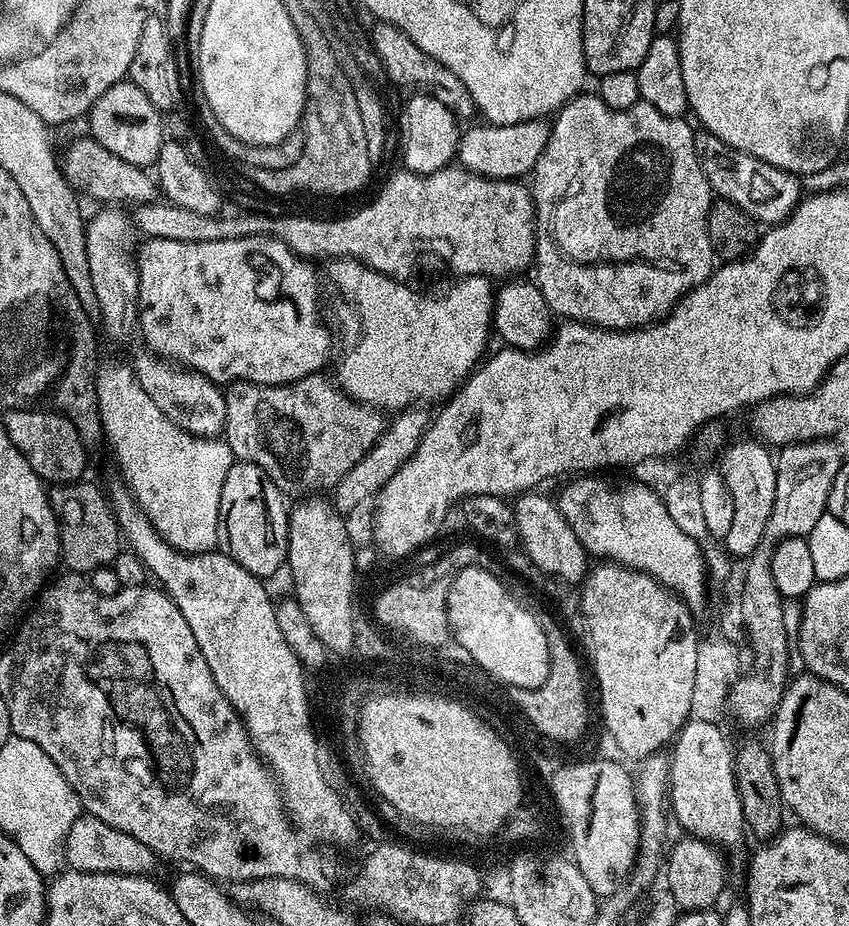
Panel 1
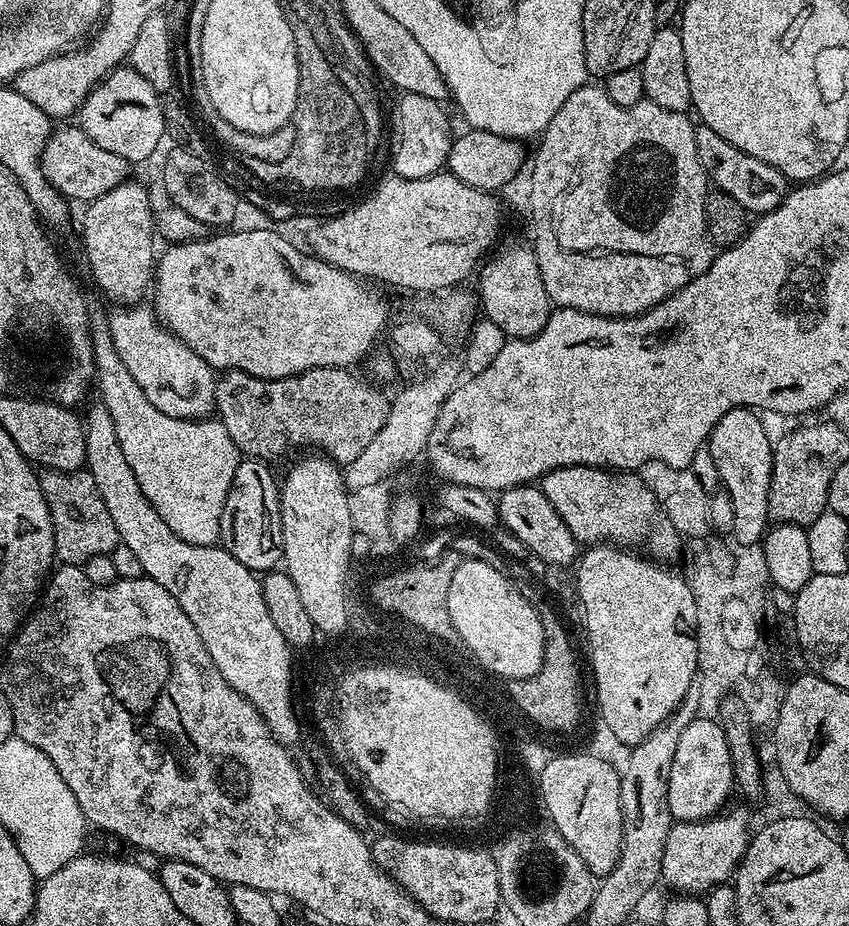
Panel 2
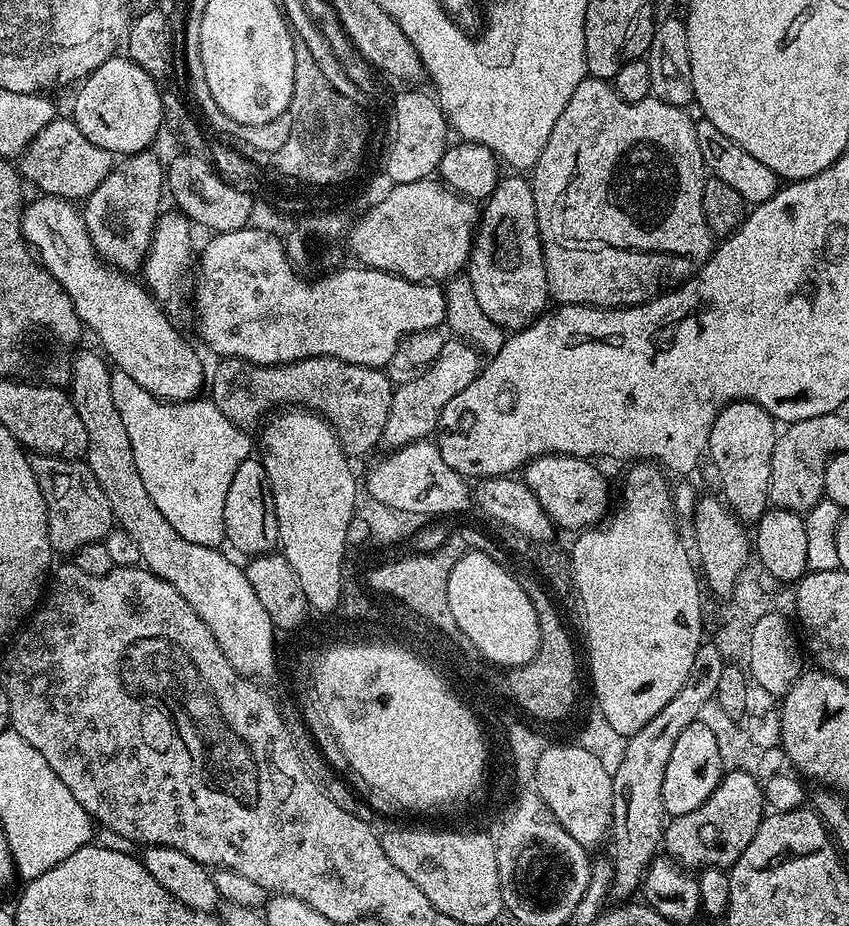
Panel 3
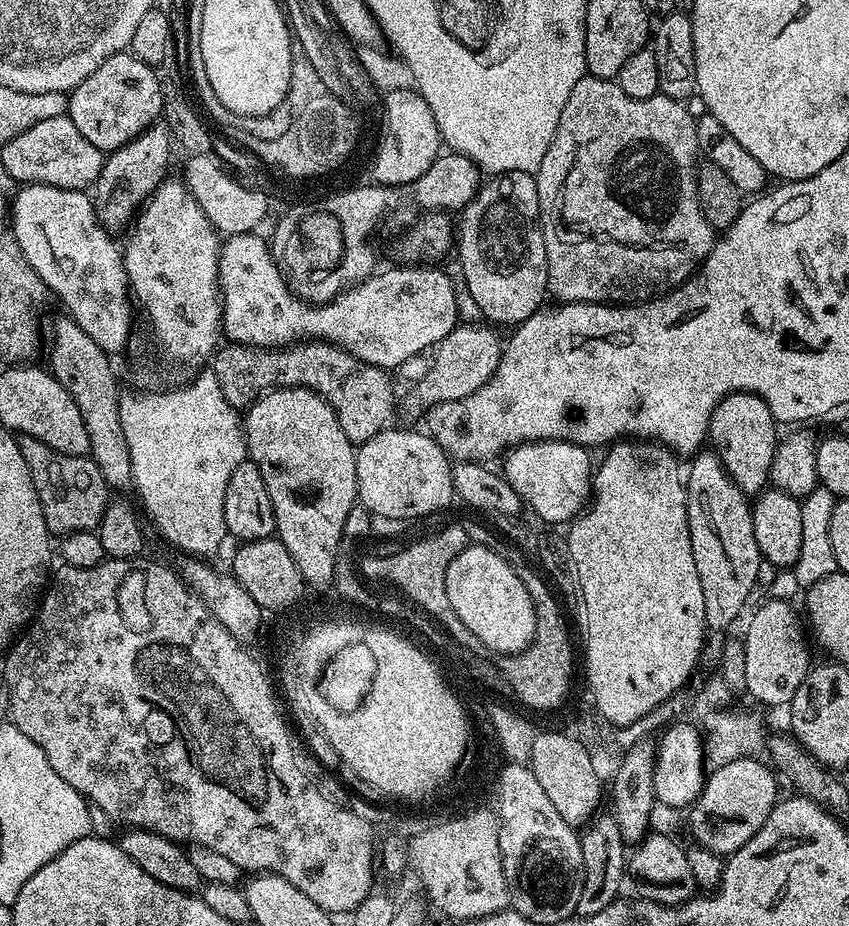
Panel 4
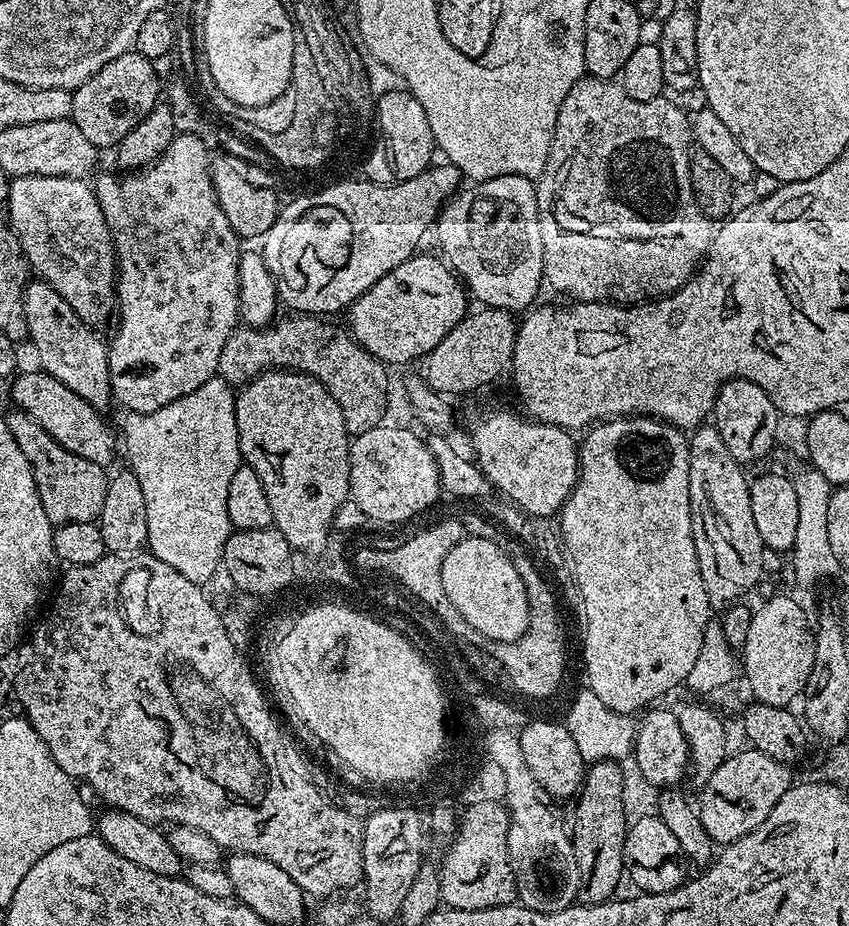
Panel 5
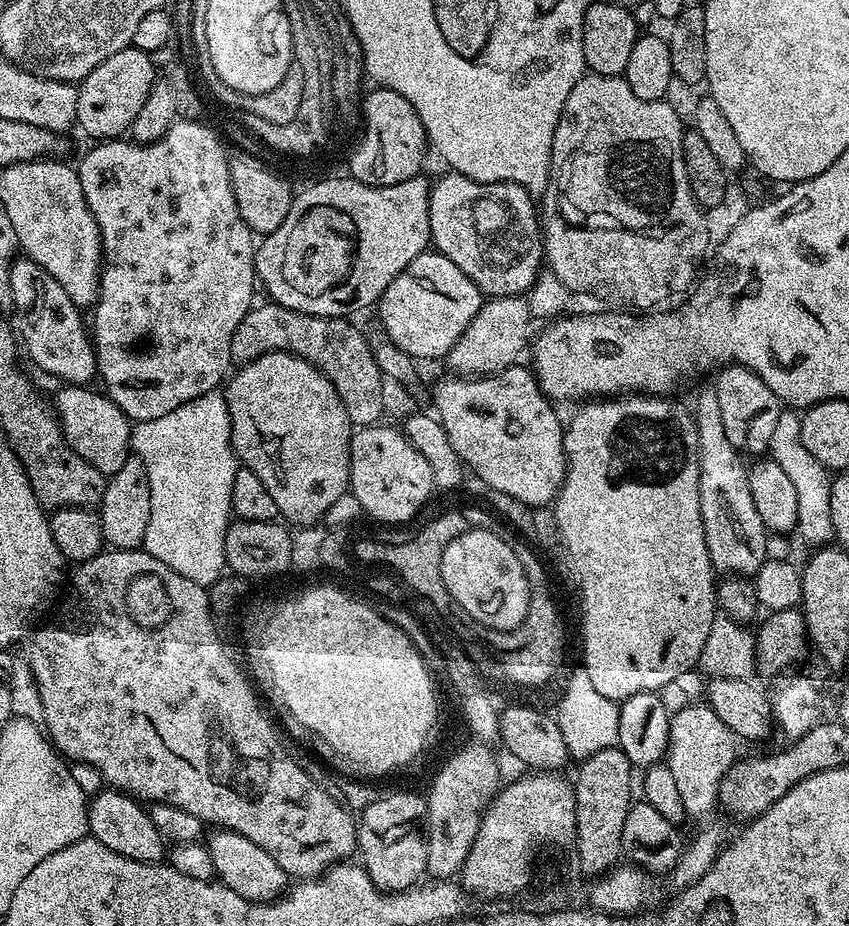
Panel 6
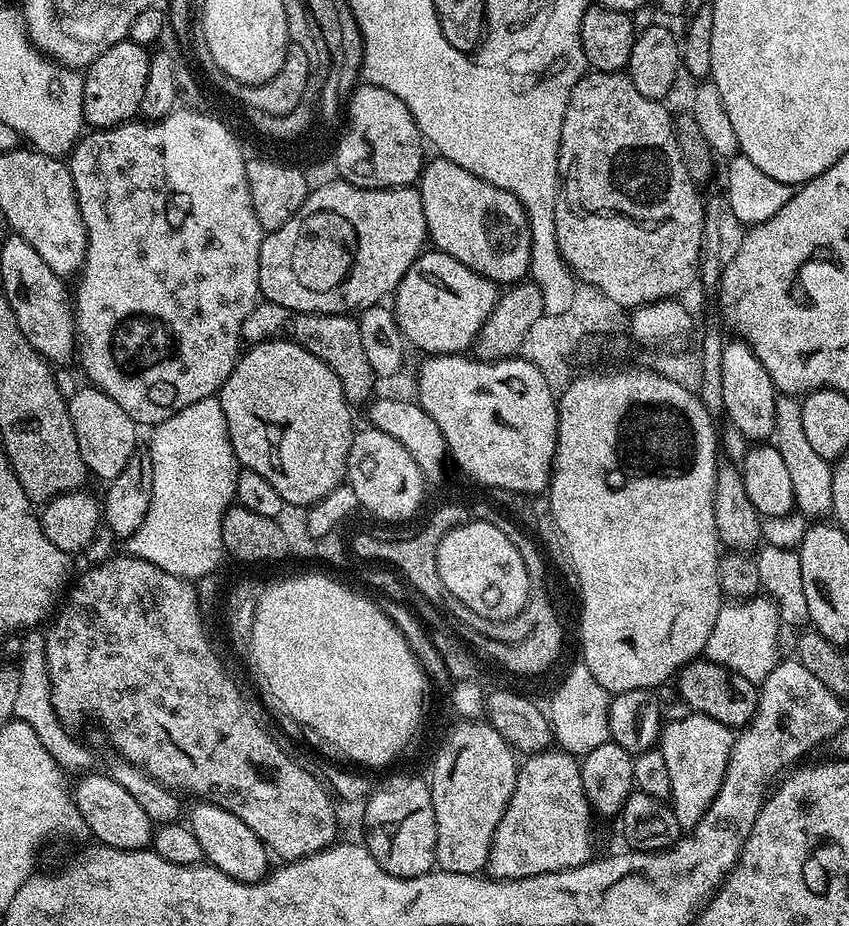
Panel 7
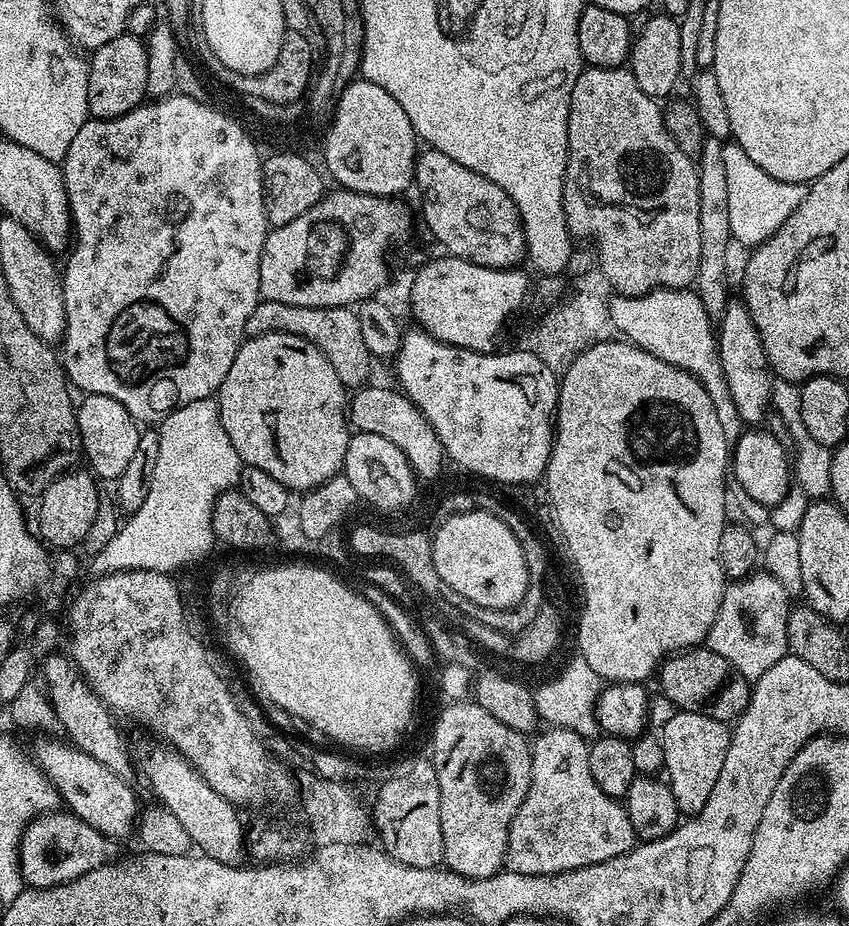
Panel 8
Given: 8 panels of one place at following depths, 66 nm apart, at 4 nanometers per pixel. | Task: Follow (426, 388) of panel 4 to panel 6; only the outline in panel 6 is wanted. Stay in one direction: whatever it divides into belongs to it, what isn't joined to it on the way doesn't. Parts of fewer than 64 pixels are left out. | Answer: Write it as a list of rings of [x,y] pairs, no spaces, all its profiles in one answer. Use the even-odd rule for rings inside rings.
[[[491,297],[481,305],[478,314],[471,320],[469,326],[467,326],[466,330],[463,332],[462,337],[458,338],[458,342],[451,347],[448,355],[444,358],[444,362],[453,370],[451,373],[460,378],[492,376],[496,372],[511,368],[519,361],[517,359],[527,342],[529,345],[530,336],[528,340],[528,332],[530,330],[530,324],[532,324],[532,317],[528,303],[523,297]]]

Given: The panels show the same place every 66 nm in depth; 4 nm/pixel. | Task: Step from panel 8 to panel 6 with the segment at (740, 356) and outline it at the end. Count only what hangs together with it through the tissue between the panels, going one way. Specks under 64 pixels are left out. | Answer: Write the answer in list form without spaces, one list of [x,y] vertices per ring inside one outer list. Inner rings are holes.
[[[729,364],[715,373],[714,385],[718,392],[719,409],[722,410],[722,423],[730,442],[741,454],[747,452],[767,453],[774,425],[778,422],[782,405],[780,399],[750,370],[741,364]]]

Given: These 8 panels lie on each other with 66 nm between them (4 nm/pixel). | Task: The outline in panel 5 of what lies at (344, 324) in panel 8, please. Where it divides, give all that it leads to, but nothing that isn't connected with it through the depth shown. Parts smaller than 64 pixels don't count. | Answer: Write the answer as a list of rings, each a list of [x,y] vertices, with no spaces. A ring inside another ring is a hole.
[[[292,314],[289,320],[277,319],[275,323],[266,328],[250,328],[238,326],[226,338],[226,346],[222,346],[222,358],[218,358],[220,367],[218,375],[225,382],[233,386],[243,386],[249,380],[259,376],[262,372],[273,370],[287,370],[290,372],[304,372],[307,376],[313,376],[320,380],[322,386],[338,402],[342,410],[342,418],[346,422],[349,433],[359,434],[366,430],[374,430],[381,427],[383,415],[387,408],[387,384],[389,369],[375,360],[369,352],[364,349],[352,333],[340,328],[336,324],[327,324],[327,319],[316,314]]]

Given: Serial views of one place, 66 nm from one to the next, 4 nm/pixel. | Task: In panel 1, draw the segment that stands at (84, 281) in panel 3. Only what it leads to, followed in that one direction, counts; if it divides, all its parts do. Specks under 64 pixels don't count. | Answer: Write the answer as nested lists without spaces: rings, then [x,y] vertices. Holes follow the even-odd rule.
[[[140,350],[136,361],[130,367],[135,372],[142,390],[150,394],[154,406],[170,418],[170,422],[186,430],[191,436],[219,437],[224,431],[226,422],[226,402],[221,385],[206,378],[203,372],[193,372],[190,368],[162,360],[147,350]]]

